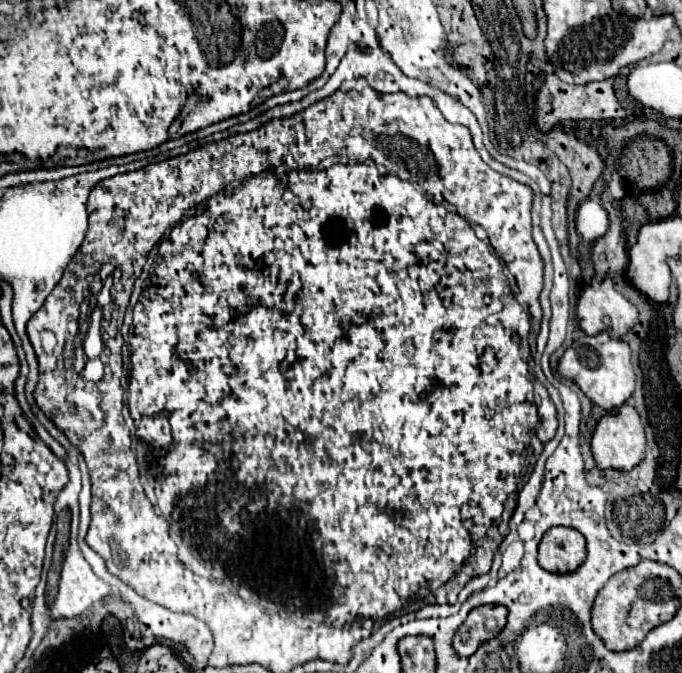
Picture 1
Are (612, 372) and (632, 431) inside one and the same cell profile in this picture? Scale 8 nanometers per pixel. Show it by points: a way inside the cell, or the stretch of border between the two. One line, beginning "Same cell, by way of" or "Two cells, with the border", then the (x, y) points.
Two cells, with the border (607, 413), (615, 413), (615, 411), (620, 406), (622, 406), (622, 404), (627, 403)

